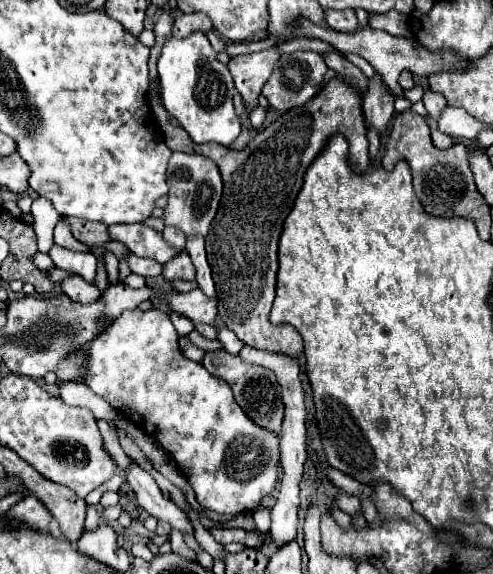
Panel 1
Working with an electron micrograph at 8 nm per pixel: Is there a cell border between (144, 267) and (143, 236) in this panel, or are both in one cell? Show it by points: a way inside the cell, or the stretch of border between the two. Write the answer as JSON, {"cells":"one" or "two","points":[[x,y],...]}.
{"cells":"two","points":[[130,253],[137,255],[138,257],[154,259],[155,261],[164,264]]}

